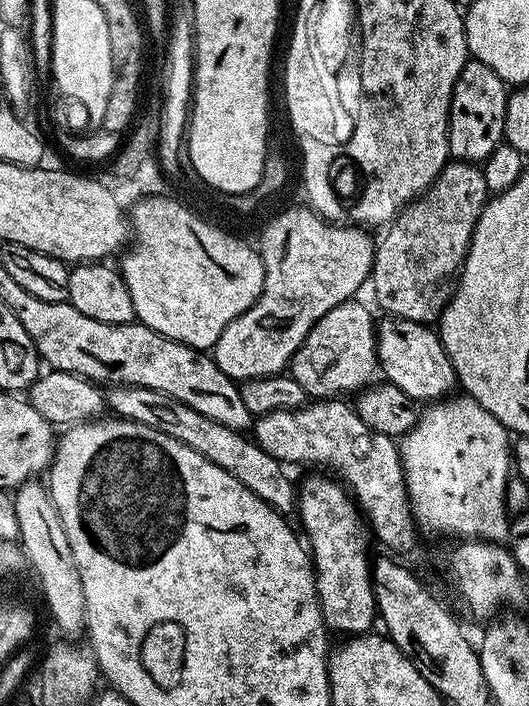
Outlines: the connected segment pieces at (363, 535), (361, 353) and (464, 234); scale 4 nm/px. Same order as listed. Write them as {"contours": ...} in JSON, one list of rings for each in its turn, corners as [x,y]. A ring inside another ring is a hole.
{"contours":[[[[320,475],[324,476],[312,476],[304,485],[299,485],[298,517],[316,573],[316,593],[324,626],[329,633],[341,632],[344,638],[362,636],[373,631],[372,623],[378,620],[372,589],[372,560],[368,556],[370,532],[347,487],[331,475]]],[[[356,298],[347,300],[334,306],[330,314],[322,314],[294,354],[290,375],[298,382],[298,386],[302,386],[305,397],[340,398],[345,395],[343,392],[359,393],[377,379],[378,324],[375,319],[372,321],[371,310],[358,301]]],[[[453,159],[444,165],[436,181],[423,194],[411,200],[396,215],[395,220],[387,225],[385,232],[388,233],[376,244],[370,277],[370,288],[376,291],[376,300],[384,314],[426,325],[439,321],[444,307],[452,298],[454,281],[460,269],[464,267],[464,256],[472,241],[476,223],[489,199],[490,193],[483,167]]]]}

